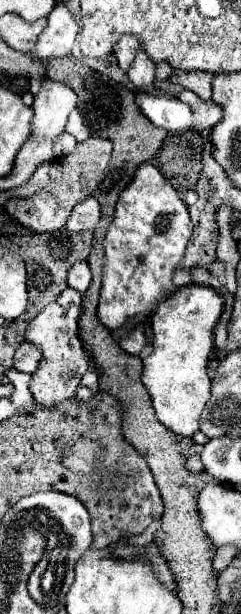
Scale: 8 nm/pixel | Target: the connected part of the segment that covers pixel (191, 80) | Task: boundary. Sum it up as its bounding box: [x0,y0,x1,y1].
[170,70,214,100]

